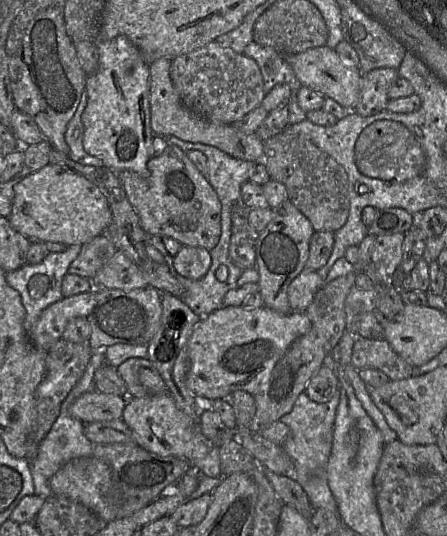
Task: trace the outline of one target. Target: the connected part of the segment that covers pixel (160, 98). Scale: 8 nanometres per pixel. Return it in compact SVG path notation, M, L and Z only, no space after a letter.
M159 58L149 65L150 124L153 134L214 146L233 158L264 164L264 141L256 133L242 132L232 124L213 123L181 103L170 78L171 60Z

